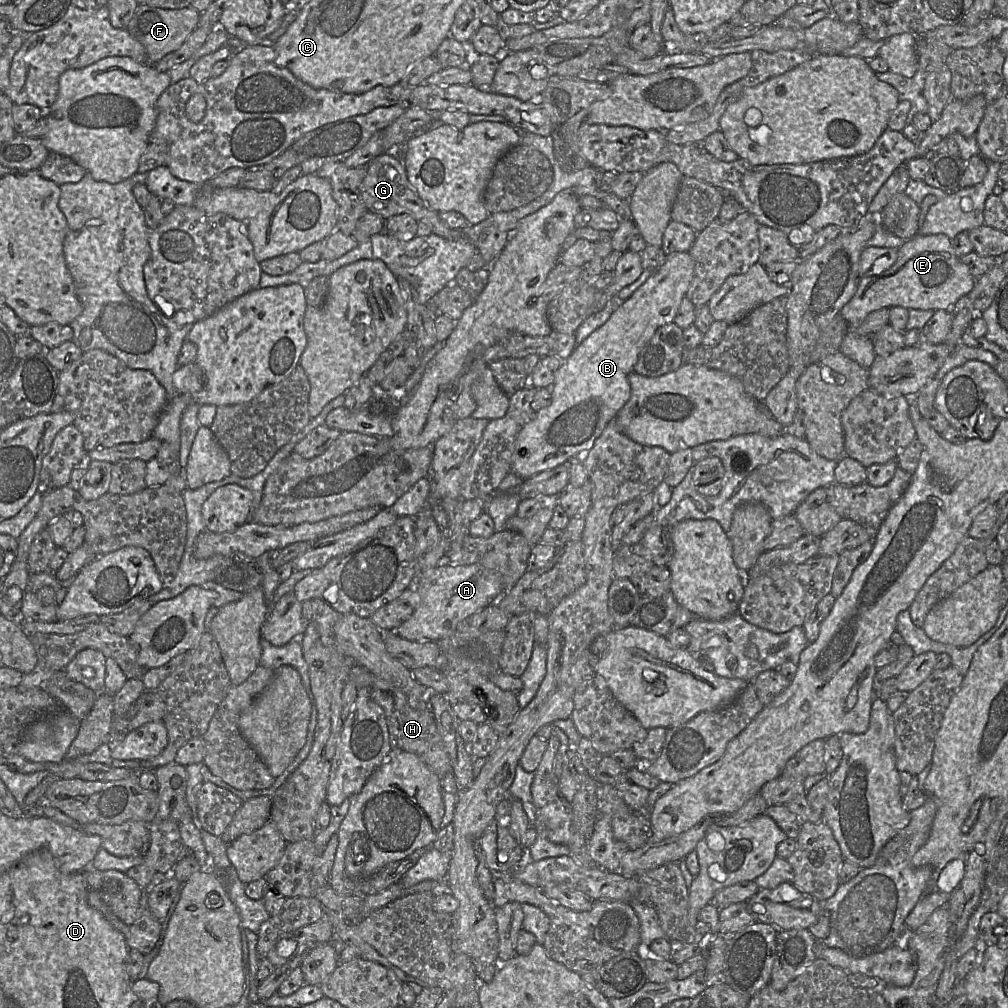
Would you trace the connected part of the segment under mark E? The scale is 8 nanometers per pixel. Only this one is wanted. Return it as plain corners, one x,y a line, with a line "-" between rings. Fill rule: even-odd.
945,234
915,235
898,249
897,261
891,268
876,276
859,280
855,295
843,306
840,316
849,325
840,351
861,367
869,369
876,353
872,339
861,336
856,329
872,312
895,306
920,310
951,310
964,295
972,291
976,279
957,257
951,240

